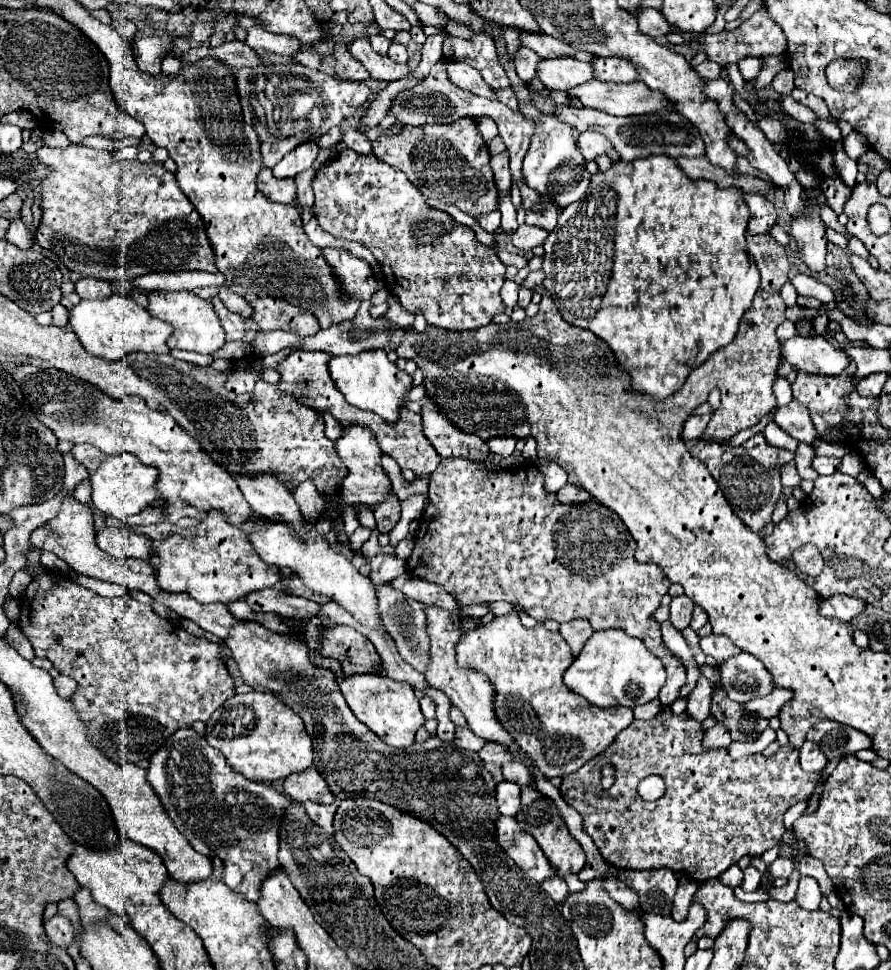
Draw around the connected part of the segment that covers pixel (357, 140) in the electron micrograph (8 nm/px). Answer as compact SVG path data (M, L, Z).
M358 131L354 133L344 133L344 141L348 143L348 147L352 151L358 151L358 153L372 153L372 141L366 137L366 135L358 135Z

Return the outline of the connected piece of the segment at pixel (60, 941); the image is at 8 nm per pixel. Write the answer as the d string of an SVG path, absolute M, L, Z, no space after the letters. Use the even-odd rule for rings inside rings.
M54 915L52 919L44 921L44 929L46 929L48 939L52 943L56 943L60 949L68 949L72 945L72 941L74 941L74 927L62 915Z

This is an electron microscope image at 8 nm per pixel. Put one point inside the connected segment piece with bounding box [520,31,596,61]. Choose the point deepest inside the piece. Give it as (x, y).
(547, 47)

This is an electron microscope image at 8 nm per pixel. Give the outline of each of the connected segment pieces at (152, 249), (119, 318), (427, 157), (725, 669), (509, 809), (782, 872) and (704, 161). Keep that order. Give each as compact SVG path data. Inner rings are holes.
M68 145L66 149L42 147L36 155L42 165L50 167L50 175L42 181L44 215L36 233L36 243L56 253L70 271L106 281L126 281L152 271L218 271L198 211L180 191L176 175L166 171L162 163L140 163L136 159L114 161L108 151L80 145Z
M110 295L98 301L80 301L70 311L70 329L78 335L88 353L104 361L120 361L130 353L170 353L166 339L172 335L172 325L152 317L142 305L128 295Z
M470 117L458 119L450 125L408 125L400 135L374 141L374 155L404 171L408 181L416 185L422 195L456 205L474 219L498 209L498 189L492 177L488 147Z
M746 651L722 661L718 667L722 673L722 687L736 703L746 703L754 697L768 695L774 689L772 675L756 657Z
M502 781L496 785L496 799L498 799L498 811L502 815L514 817L520 807L520 785L512 781Z
M778 857L776 861L772 861L770 863L770 867L768 867L768 873L776 879L776 877L790 877L790 873L792 873L792 861L790 859L782 859L782 857Z
M700 155L700 157L676 157L676 163L680 165L682 173L688 175L692 181L698 181L698 179L712 181L712 177L720 175L720 167L712 165L706 155Z

